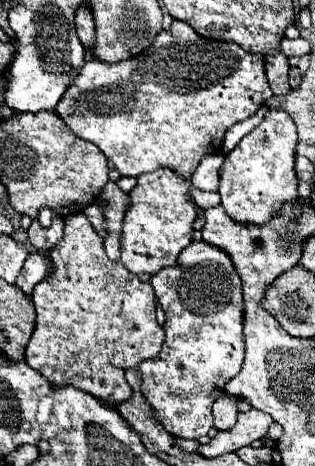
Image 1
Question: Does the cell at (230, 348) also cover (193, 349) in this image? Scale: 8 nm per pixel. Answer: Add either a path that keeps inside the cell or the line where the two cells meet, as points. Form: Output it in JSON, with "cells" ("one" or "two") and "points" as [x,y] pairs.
{"cells":"one","points":[[211,347]]}

